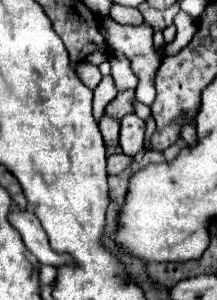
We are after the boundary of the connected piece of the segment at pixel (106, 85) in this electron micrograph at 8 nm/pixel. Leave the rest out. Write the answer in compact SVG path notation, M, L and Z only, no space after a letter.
M111 76L103 78L103 80L99 82L99 86L95 88L95 96L93 96L93 116L95 116L97 122L99 122L101 116L103 116L105 104L111 102L111 100L115 98L115 94L117 94L117 86L115 86L115 80L113 80Z

